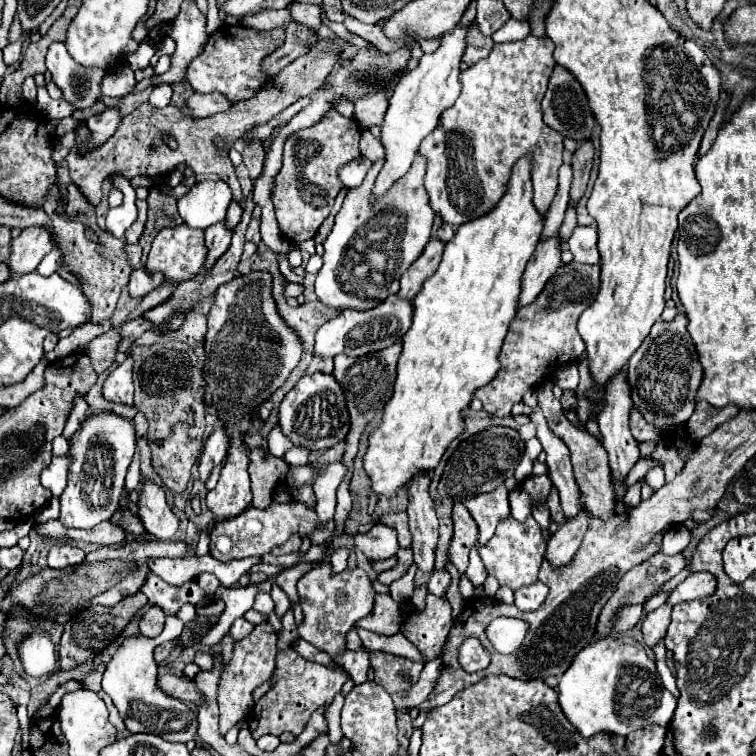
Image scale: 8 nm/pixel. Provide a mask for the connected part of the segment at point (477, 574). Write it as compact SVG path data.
M476 547L470 553L470 563L468 563L468 569L466 569L464 575L470 579L470 583L474 587L480 587L484 583L486 575L488 575L486 569L484 569L484 565L482 565L482 561L480 561L480 557L478 557L478 553L476 553Z

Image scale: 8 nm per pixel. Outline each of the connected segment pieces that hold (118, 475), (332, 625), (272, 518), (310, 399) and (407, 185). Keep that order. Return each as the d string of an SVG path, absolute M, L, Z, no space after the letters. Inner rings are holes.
M100 415L88 417L82 423L82 429L70 441L72 465L68 475L68 487L60 495L60 521L64 527L92 529L114 515L124 493L124 477L134 457L134 451L136 447L132 421L118 415Z
M328 563L310 569L298 581L298 593L304 611L304 623L298 627L300 637L330 655L338 655L346 649L344 635L354 627L354 621L372 613L374 597L376 597L376 591L366 571L356 567L354 571L342 571L338 575L332 575ZM340 595L344 597L338 599Z
M272 503L266 509L250 507L242 515L226 521L218 521L210 529L210 555L218 561L232 561L232 559L244 559L252 555L264 555L270 553L272 547L284 543L292 533L298 533L304 537L306 533L312 533L320 527L316 519L316 511L310 511L302 503L292 505L278 505Z
M314 373L304 375L294 385L290 393L286 393L280 403L280 427L290 429L290 439L296 445L304 445L310 451L326 451L344 441L350 431L350 415L346 409L346 397L334 375Z
M418 153L412 161L410 171L400 177L384 195L372 197L372 185L384 165L384 159L378 159L370 171L366 173L362 185L352 187L342 203L340 213L336 215L332 233L324 241L324 265L320 273L316 275L316 295L318 299L328 307L338 309L356 309L366 311L382 303L386 297L396 295L396 289L400 289L400 277L402 273L420 257L426 243L430 241L434 211L428 201L428 193L424 189L424 173L426 173L426 159Z

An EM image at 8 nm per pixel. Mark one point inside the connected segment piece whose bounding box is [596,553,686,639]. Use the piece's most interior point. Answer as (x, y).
(644, 581)

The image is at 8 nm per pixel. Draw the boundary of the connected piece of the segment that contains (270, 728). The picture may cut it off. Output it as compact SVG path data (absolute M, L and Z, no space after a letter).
M292 647L276 655L276 669L272 677L274 677L272 689L250 711L248 727L254 739L262 735L280 735L284 731L290 731L292 735L300 735L310 715L318 707L332 703L336 693L348 681L348 673L342 671L340 667L326 667L322 663L310 663L302 659Z

